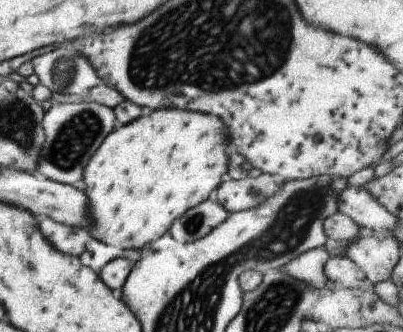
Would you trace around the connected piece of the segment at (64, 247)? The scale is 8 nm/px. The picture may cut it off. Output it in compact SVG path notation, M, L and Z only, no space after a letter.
M39 219L39 229L43 233L43 237L47 237L47 241L51 245L55 245L55 249L59 249L61 253L67 255L81 255L85 251L83 239L75 233L75 228L55 222L53 219Z

